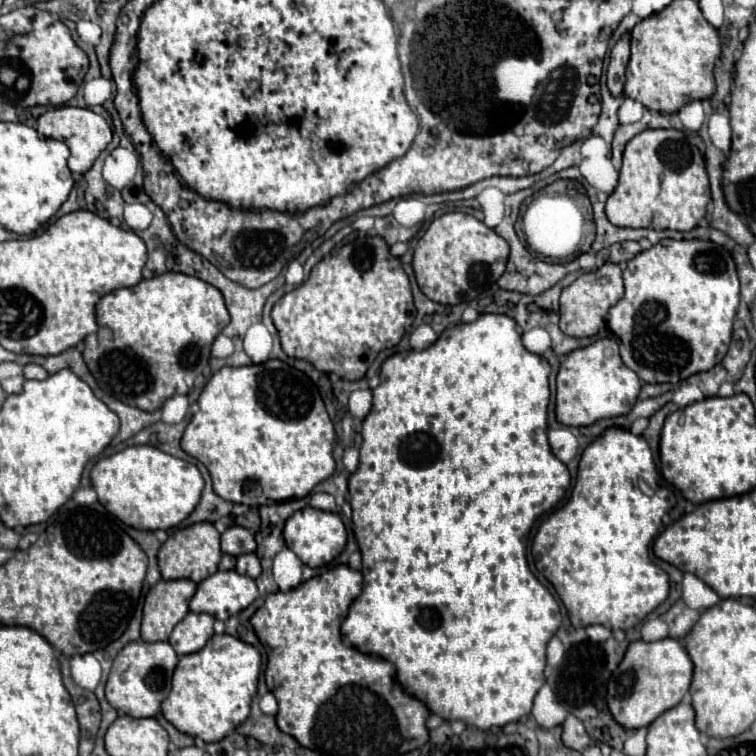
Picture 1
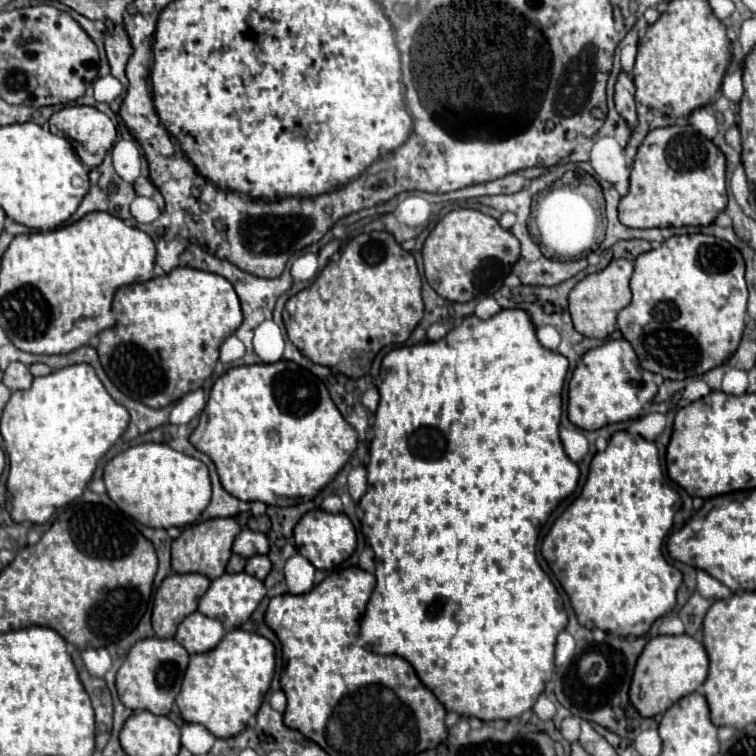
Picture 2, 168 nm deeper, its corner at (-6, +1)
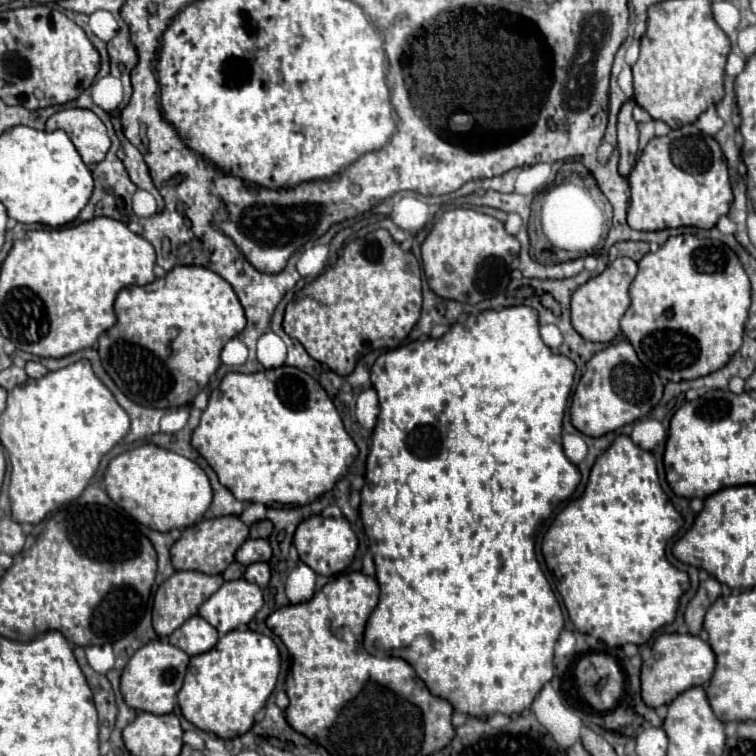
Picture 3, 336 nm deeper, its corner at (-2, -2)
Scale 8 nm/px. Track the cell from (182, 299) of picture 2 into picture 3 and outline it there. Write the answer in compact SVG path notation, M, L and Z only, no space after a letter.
M177 265L165 277L155 279L149 285L133 285L119 291L115 301L117 323L99 337L99 357L109 377L131 397L131 401L147 407L185 407L193 397L209 383L209 377L221 365L221 349L233 337L237 337L245 325L243 307L233 287L207 267Z

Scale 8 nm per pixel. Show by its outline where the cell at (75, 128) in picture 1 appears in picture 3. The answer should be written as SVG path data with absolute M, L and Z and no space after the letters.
M63 109L49 117L47 131L65 131L67 137L73 141L77 151L81 153L87 165L103 161L105 153L109 151L109 137L103 121L89 109Z

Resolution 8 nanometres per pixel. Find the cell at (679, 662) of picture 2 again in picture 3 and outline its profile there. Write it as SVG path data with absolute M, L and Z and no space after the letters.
M665 633L659 635L651 647L651 657L643 661L641 669L641 695L649 707L671 703L679 693L703 685L711 679L715 669L715 653L707 641L691 633Z

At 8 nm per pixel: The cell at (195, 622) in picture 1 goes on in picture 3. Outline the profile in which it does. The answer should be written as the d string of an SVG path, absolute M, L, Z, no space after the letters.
M199 615L187 619L179 629L169 635L169 643L183 649L187 655L199 655L213 649L217 639L217 629Z

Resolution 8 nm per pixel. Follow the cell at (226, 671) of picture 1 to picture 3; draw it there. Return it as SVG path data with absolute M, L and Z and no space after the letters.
M231 631L211 651L191 657L185 683L177 695L179 707L201 731L213 731L221 739L239 737L253 727L255 713L263 709L275 689L279 669L281 657L271 637L255 631Z

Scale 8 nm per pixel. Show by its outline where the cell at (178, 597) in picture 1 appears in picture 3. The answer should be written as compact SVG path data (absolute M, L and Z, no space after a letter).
M175 571L163 585L159 585L153 603L153 627L159 637L169 637L179 625L183 625L189 617L197 615L197 609L211 593L215 593L223 585L221 575L205 575L201 571Z

